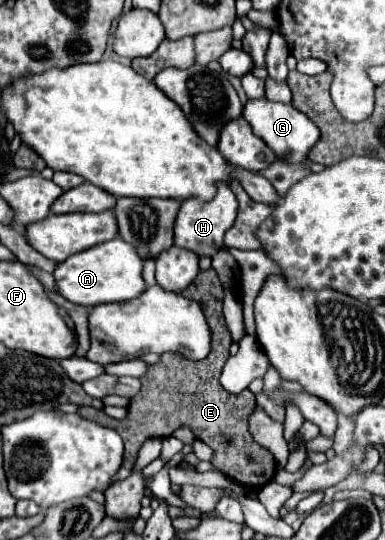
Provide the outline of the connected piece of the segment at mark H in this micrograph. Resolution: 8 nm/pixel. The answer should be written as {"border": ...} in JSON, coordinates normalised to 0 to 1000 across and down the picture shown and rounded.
{"border":[[[566,343],[566,357],[551,372],[519,376],[514,369],[483,369],[468,380],[457,417],[452,417],[452,454],[473,461],[494,461],[509,472],[551,476],[582,457],[582,435],[608,417],[618,372],[592,343]]]}

